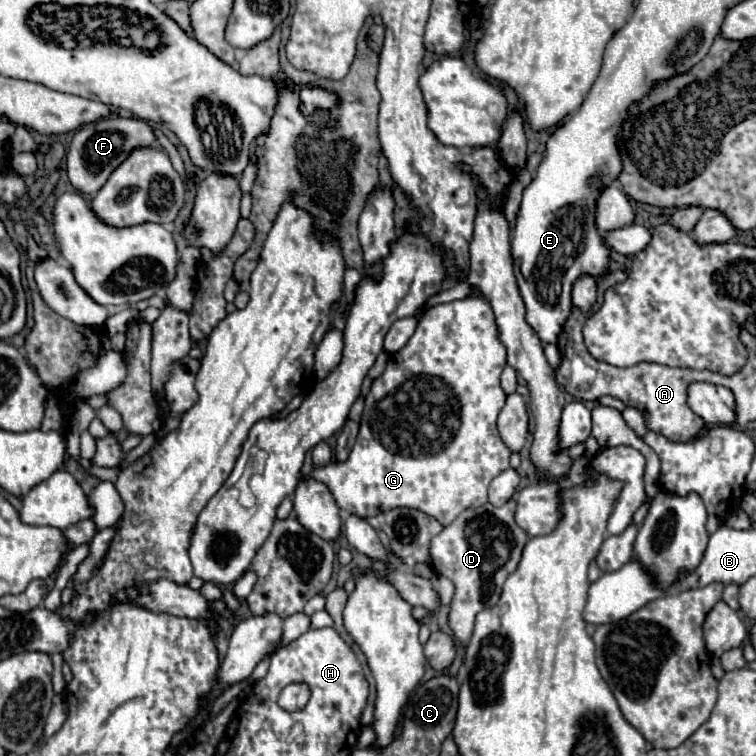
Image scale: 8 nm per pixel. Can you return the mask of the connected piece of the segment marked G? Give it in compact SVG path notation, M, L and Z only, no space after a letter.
M476 292L464 300L454 300L450 304L438 304L438 306L432 306L424 312L424 316L420 318L418 326L416 326L416 332L412 334L412 338L408 340L408 344L394 356L390 356L388 360L388 366L384 370L384 374L380 378L374 380L372 384L372 392L366 396L366 406L364 406L364 414L362 414L362 422L360 422L360 432L358 432L358 440L354 444L354 448L350 450L348 458L344 462L330 462L326 466L318 466L316 470L310 472L310 478L318 480L318 482L324 482L332 496L336 498L338 506L344 510L344 512L350 512L350 514L358 514L362 518L370 518L370 516L376 516L376 514L382 514L382 512L388 512L392 508L414 508L414 510L420 510L428 516L434 516L442 526L448 526L456 520L456 516L472 506L484 506L488 502L488 484L494 476L498 476L502 470L510 468L510 450L504 446L498 430L496 430L496 420L498 420L498 414L500 410L504 408L504 402L506 402L506 394L500 386L500 374L506 366L506 350L504 350L504 344L500 342L498 338L498 326L496 326L496 320L494 320L494 314L492 314L492 308L490 304L486 302L486 298Z

